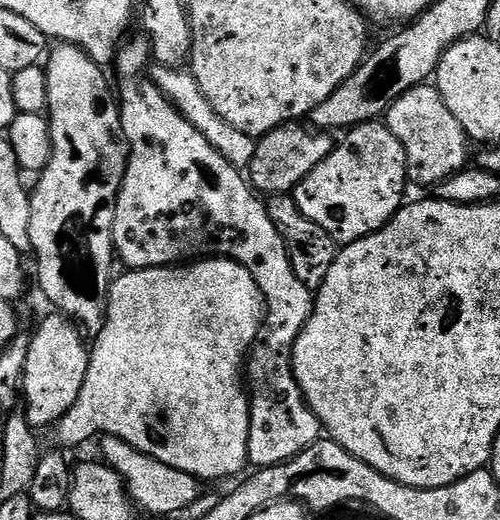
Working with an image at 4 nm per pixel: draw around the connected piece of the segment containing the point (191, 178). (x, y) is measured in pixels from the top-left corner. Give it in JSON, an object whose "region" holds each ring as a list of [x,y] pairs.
{"region":[[[157,83],[126,84],[120,92],[122,134],[128,149],[126,173],[116,198],[114,250],[127,269],[178,266],[203,258],[235,260],[252,274],[262,295],[264,315],[254,346],[244,365],[250,397],[248,461],[255,469],[272,468],[296,458],[323,435],[322,423],[308,406],[294,377],[294,343],[314,308],[311,289],[296,278],[278,227],[270,220],[270,209],[255,194],[243,173],[217,152],[202,132],[197,132],[170,103]]]}

